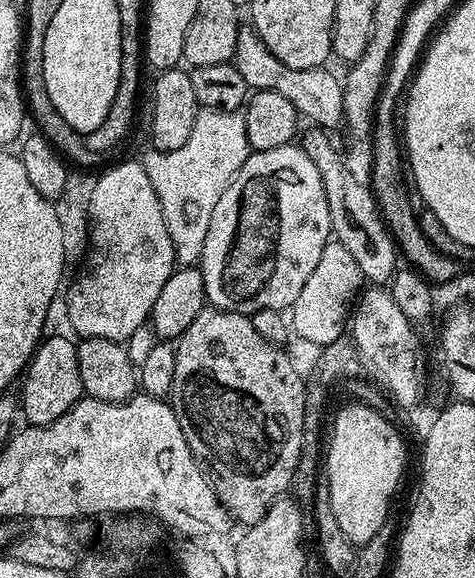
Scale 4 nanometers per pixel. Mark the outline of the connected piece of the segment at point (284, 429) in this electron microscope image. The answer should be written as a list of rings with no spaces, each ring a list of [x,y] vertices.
[[[206,307],[186,327],[184,334],[175,342],[176,358],[174,359],[174,387],[170,394],[170,404],[176,413],[178,423],[182,427],[182,435],[186,435],[186,443],[190,451],[206,470],[209,478],[214,482],[214,488],[218,499],[227,509],[229,518],[241,521],[241,526],[247,527],[257,525],[266,515],[266,511],[274,502],[289,492],[294,475],[295,465],[299,459],[299,449],[302,447],[302,427],[303,427],[303,403],[304,403],[304,383],[305,378],[302,373],[296,370],[296,365],[291,361],[289,354],[281,346],[272,345],[258,331],[254,331],[254,323],[251,316],[243,313],[231,313],[225,309],[213,309]]]

